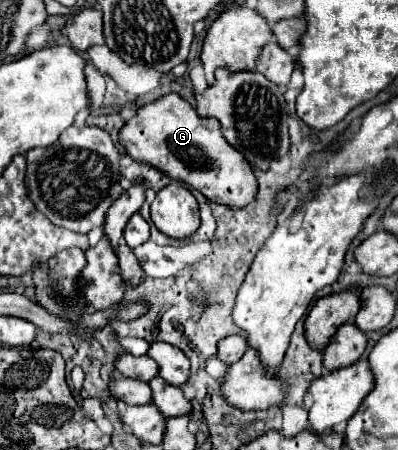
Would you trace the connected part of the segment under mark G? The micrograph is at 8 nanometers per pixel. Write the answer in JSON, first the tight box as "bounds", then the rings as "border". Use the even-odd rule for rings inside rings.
{"bounds":[120,94,258,208],"border":[[[168,94],[142,106],[120,130],[120,140],[136,162],[160,166],[164,174],[200,190],[214,202],[244,208],[258,192],[250,164],[226,142],[218,120],[198,116],[194,106],[178,94]]]}

